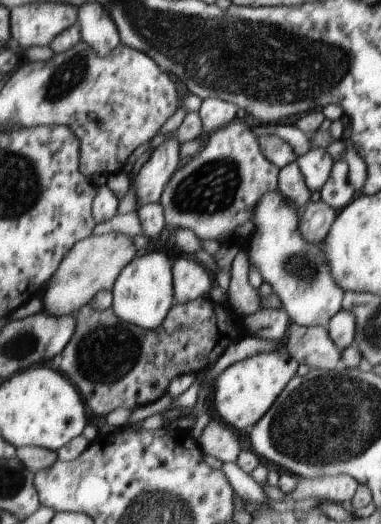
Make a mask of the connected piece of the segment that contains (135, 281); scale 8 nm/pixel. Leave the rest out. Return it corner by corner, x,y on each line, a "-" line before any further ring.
149,248
147,254
143,254
140,258
133,258
133,261
124,267
110,291
112,293
110,309
119,319
142,330
157,329
165,322
169,310
175,303
173,267
167,257

